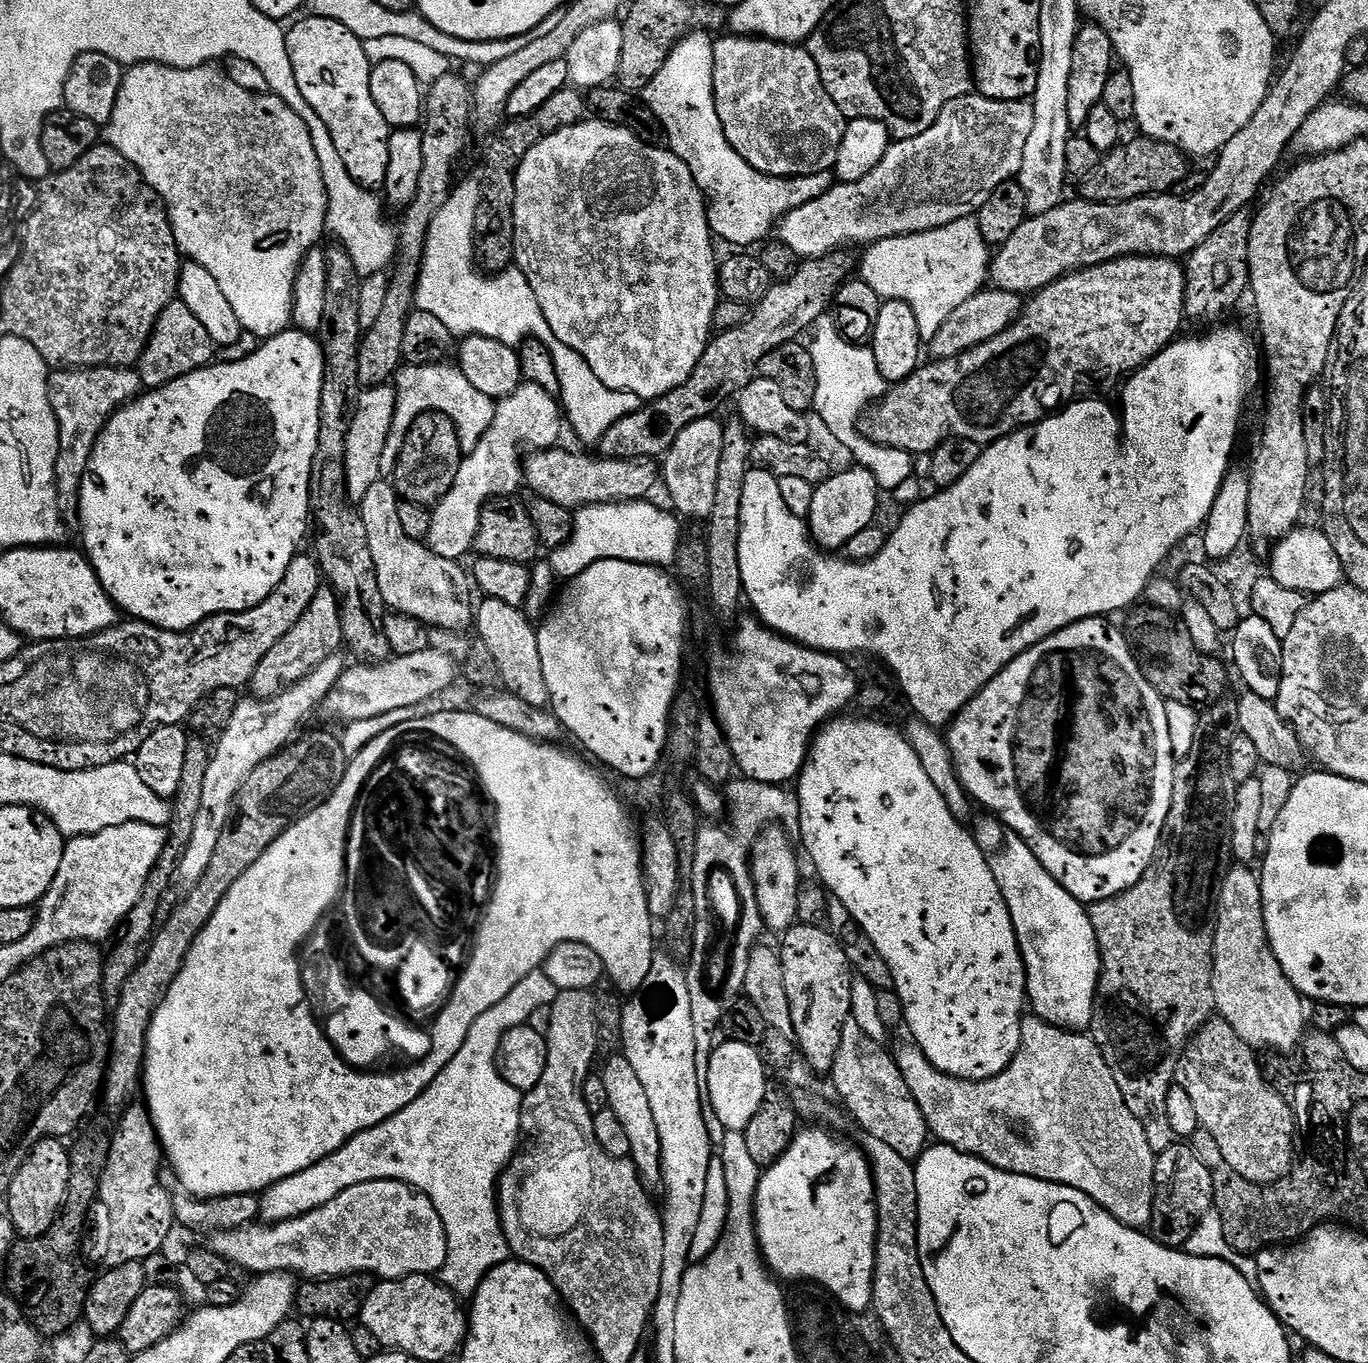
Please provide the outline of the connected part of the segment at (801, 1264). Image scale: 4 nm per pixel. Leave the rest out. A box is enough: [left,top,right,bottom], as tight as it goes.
[756,1128,878,1314]

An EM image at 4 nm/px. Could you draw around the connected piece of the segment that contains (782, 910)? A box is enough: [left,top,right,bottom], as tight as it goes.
[750,826,801,934]

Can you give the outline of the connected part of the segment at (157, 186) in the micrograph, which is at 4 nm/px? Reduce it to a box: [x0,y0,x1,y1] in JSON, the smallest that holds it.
[106,63,328,338]

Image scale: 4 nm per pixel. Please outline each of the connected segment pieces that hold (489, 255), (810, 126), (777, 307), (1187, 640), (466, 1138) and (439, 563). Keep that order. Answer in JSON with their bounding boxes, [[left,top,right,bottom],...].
[[474,86,590,273],[713,35,846,178],[598,250,857,460],[1126,606,1228,710],[259,970,557,1298],[358,478,474,633]]

